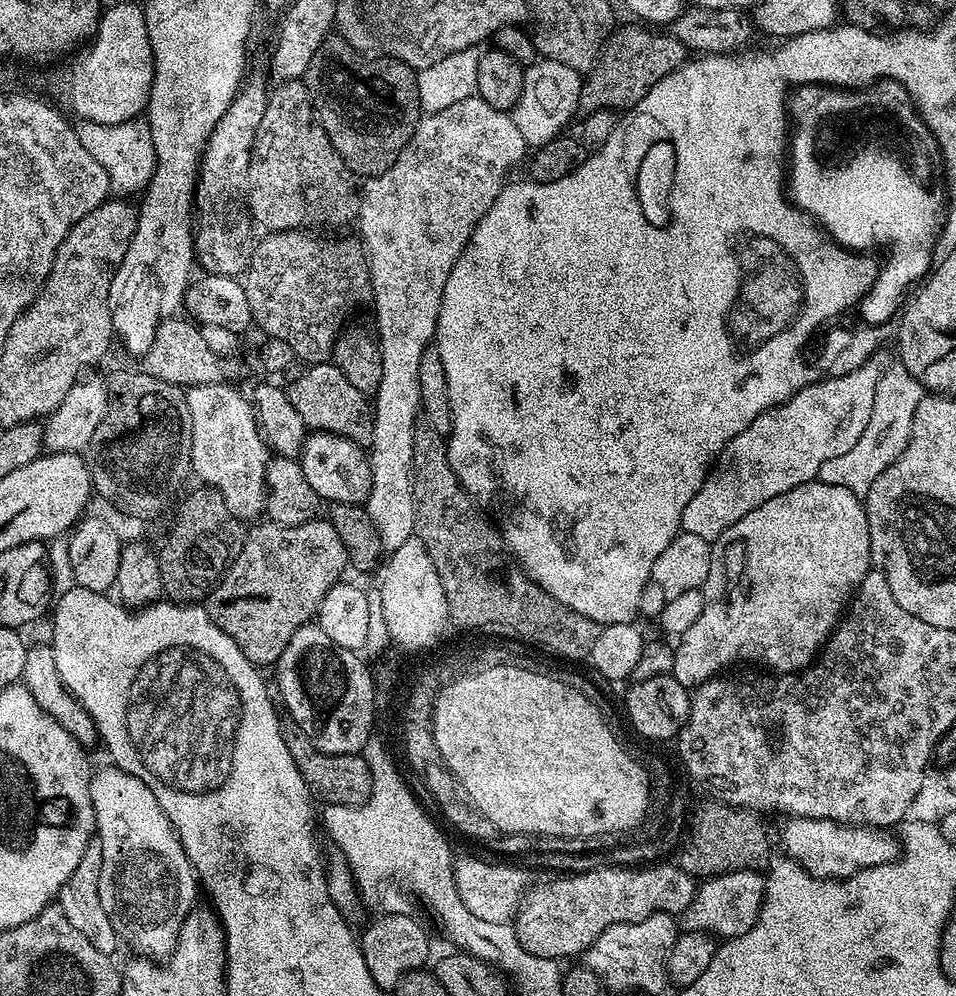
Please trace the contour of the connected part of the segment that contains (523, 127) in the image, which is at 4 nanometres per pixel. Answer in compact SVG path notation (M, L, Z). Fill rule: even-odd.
M540 58L535 64L525 67L522 94L510 109L510 115L529 149L540 148L547 140L552 140L567 129L564 127L571 122L572 111L575 113L580 107L581 83L581 73L570 70L570 66L557 60Z

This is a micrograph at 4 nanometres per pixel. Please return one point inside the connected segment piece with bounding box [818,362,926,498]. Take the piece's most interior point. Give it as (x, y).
(896, 397)

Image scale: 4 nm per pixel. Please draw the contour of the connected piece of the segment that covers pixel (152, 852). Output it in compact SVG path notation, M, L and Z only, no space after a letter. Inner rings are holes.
M107 766L93 771L90 782L90 802L96 815L96 831L102 846L102 874L98 878L98 898L102 898L102 910L114 926L117 937L132 948L137 948L144 958L171 957L176 941L184 930L189 914L197 907L198 881L190 858L176 836L170 818L158 806L158 798L138 778L126 774L120 768Z

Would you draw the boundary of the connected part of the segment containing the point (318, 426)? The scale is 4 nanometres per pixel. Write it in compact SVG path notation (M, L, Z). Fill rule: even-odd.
M325 362L305 367L302 378L287 385L286 391L290 406L298 410L298 418L302 418L305 429L340 435L361 446L371 441L374 412L369 397L351 385L346 374L342 374L342 370L338 370L335 364Z

